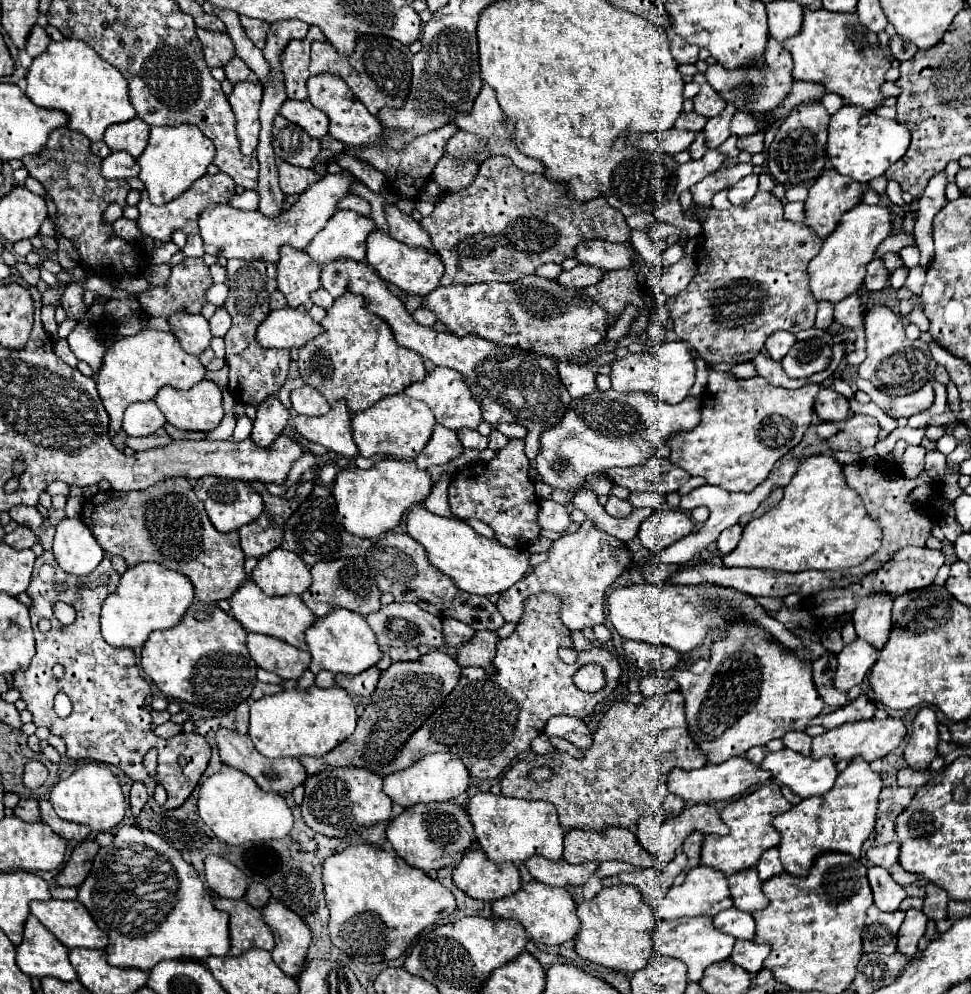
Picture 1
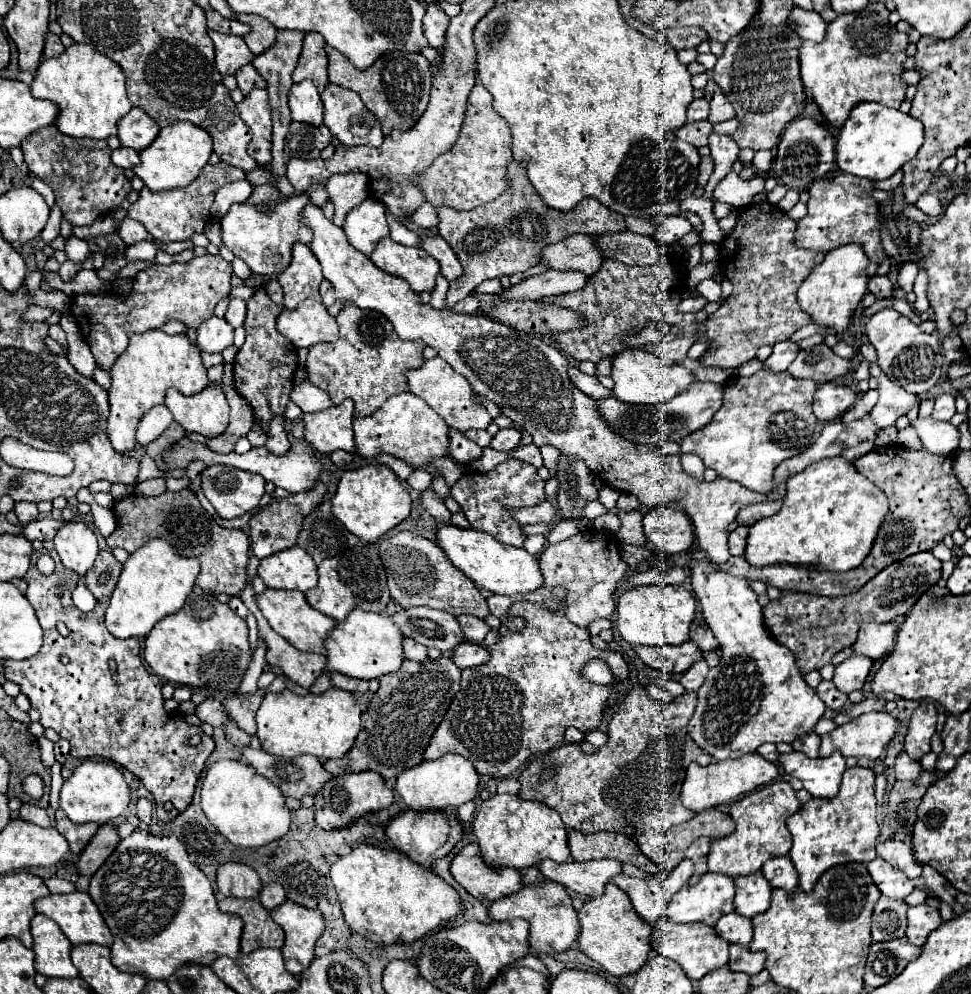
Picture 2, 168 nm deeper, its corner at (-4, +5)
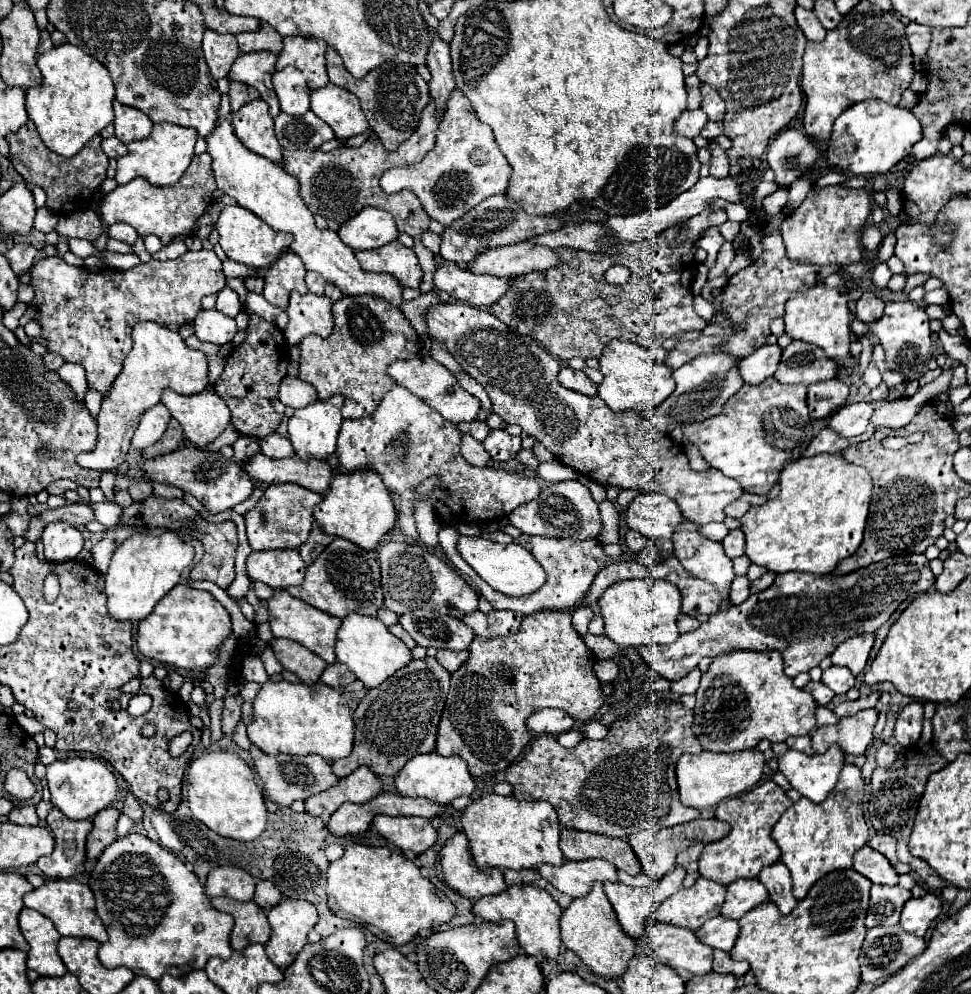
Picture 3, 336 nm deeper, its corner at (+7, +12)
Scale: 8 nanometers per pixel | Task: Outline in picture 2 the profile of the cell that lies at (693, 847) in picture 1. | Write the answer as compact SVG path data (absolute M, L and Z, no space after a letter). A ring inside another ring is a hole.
M698 837L696 841L692 841L686 849L686 857L692 859L694 863L694 875L690 877L690 885L694 885L694 881L700 879L700 875L704 875L708 869L706 869L706 855L708 855L708 849L710 849L710 843L712 839L710 837Z

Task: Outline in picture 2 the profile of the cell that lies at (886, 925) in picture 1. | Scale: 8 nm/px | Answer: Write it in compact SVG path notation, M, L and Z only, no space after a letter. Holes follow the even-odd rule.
M880 897L872 913L872 941L890 941L906 933L906 901Z

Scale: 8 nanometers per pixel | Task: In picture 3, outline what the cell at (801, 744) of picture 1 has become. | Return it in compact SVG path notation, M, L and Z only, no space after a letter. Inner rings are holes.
M797 736L797 738L789 738L787 740L787 746L793 748L793 750L799 750L803 754L815 754L813 748L811 748L811 736Z

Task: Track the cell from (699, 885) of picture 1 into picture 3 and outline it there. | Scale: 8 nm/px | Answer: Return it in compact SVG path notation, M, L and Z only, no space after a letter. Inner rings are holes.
M699 878L691 888L681 888L677 894L667 898L657 908L655 918L663 924L699 930L703 922L721 914L723 902L725 888L713 880Z

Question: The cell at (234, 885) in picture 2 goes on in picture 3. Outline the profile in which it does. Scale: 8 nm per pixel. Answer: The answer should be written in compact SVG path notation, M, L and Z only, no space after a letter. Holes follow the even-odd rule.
M219 866L209 872L205 892L209 898L229 896L233 900L247 902L255 894L255 878L237 866Z

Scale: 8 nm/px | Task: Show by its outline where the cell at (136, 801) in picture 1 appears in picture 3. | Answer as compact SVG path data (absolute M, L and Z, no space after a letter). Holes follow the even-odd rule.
M127 794L125 804L123 804L123 814L127 814L133 820L141 820L143 818L143 808L139 806L139 802L137 802L137 798L133 794Z

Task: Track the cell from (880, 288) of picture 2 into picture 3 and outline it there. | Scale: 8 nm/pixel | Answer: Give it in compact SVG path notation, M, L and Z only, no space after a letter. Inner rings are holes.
M863 292L861 298L857 300L855 316L863 324L871 324L883 316L883 308L885 308L885 302L881 298L877 298L873 292Z

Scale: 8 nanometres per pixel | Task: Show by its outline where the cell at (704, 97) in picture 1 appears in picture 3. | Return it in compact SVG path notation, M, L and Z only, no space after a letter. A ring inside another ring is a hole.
M701 84L701 94L703 94L701 108L709 116L709 120L721 120L725 116L725 102L721 100L721 96L709 84Z

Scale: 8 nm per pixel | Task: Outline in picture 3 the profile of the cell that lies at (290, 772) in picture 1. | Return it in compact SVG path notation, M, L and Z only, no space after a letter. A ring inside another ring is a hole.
M261 754L255 758L255 770L265 784L269 800L273 800L277 806L291 806L295 800L305 800L309 796L315 796L323 790L329 790L329 786L335 786L339 778L331 770L331 762L327 762L321 756L289 756L289 754Z

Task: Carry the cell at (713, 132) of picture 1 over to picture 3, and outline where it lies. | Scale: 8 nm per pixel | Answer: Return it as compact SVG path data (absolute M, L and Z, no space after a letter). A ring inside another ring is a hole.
M709 142L709 150L711 150L711 168L709 174L715 178L727 178L729 176L729 158L725 154L723 148L719 148L715 142Z

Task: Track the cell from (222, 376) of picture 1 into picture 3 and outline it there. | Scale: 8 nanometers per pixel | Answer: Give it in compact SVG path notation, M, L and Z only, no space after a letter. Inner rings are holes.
M229 286L223 288L223 292L219 292L217 296L217 302L215 302L215 310L235 318L239 312L241 312L241 304L239 304L239 298L237 298L237 292L231 290Z

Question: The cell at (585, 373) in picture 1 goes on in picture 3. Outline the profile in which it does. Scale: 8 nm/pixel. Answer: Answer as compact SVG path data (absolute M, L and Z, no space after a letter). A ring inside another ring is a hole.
M561 368L557 374L557 380L561 386L565 386L567 390L575 390L579 394L585 396L597 396L597 384L591 382L583 372L577 372L573 368Z

